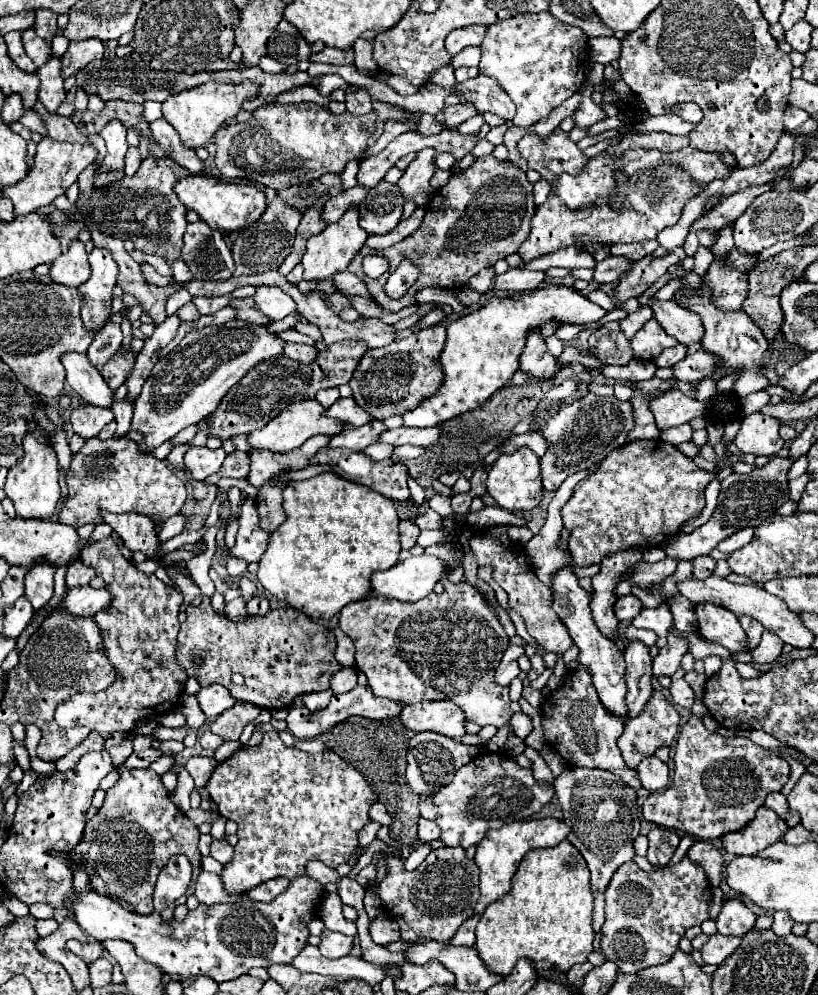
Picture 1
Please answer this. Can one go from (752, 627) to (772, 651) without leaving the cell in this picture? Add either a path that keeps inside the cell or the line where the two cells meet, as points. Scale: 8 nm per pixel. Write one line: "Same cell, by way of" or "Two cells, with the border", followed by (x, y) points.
Two cells, with the border (751, 651), (753, 651), (757, 647), (757, 644), (759, 644), (761, 636), (765, 631)

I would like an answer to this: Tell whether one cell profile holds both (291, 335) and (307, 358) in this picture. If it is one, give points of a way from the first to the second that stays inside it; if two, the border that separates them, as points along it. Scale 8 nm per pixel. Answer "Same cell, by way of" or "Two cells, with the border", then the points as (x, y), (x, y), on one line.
Two cells, with the border (286, 343), (294, 342), (295, 344), (308, 344), (308, 346), (315, 347)

